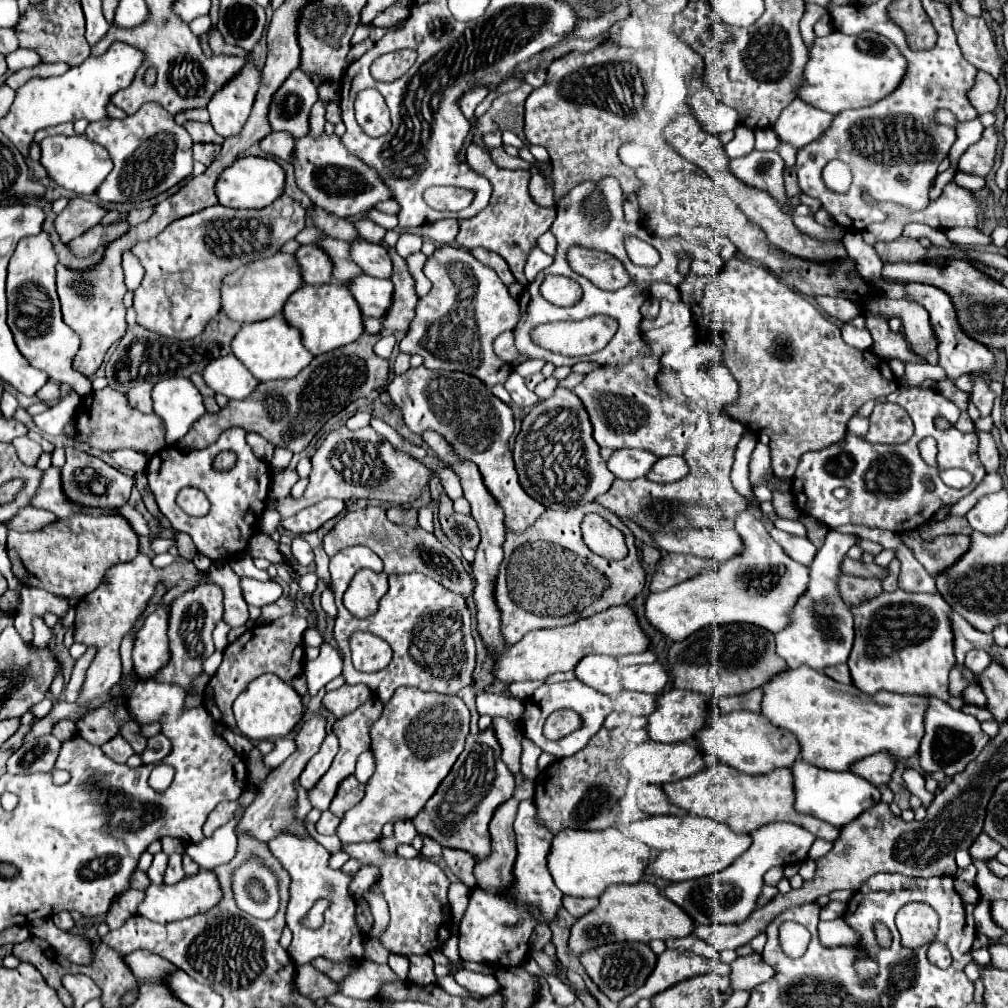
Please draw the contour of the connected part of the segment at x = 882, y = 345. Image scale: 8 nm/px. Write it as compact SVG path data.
M868 316L868 330L874 338L872 344L872 352L882 358L882 360L898 359L902 362L924 362L925 360L916 356L908 347L908 342L904 340L904 336L898 332L890 332L888 328L888 320L880 318L880 316Z

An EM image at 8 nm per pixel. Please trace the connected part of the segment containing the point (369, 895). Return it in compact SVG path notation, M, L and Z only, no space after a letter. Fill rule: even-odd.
M372 888L364 890L362 898L364 898L364 900L370 904L370 910L374 918L374 923L370 931L370 935L380 939L382 932L384 932L389 922L389 911L386 900L384 900L380 894L372 892Z

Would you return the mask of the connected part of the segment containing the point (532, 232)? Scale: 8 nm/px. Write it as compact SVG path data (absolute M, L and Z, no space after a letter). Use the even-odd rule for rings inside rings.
M474 142L468 146L466 158L468 158L468 164L476 172L484 174L492 182L494 190L492 190L490 204L482 212L472 216L470 220L460 220L460 232L456 236L456 244L460 248L466 248L466 250L482 246L486 250L492 250L492 252L500 254L510 264L510 270L512 270L514 278L520 284L526 286L526 278L524 278L526 254L530 252L530 246L536 246L538 236L542 236L552 226L552 222L556 218L556 210L542 208L530 198L530 194L528 194L530 172L528 170L504 170L504 168L498 168L490 160L488 152L482 146L474 144Z

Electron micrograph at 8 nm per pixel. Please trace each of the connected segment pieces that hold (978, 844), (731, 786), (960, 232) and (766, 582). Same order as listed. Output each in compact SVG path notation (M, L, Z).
M980 834L974 842L972 842L972 846L970 846L970 856L972 858L978 858L978 860L990 860L990 858L994 858L996 854L998 854L998 850L1000 850L1002 846L996 842L996 840L992 840L988 834Z
M718 762L698 772L696 776L678 780L674 784L664 784L662 788L668 794L670 802L684 808L688 814L706 816L706 818L724 822L734 832L740 832L740 834L750 834L768 822L784 820L784 822L792 822L810 830L816 838L822 838L822 840L834 842L840 836L840 830L836 826L830 826L828 822L822 822L820 818L814 818L810 814L802 814L794 808L794 776L790 768L778 768L770 774L752 776Z
M956 227L944 230L948 240L961 245L991 245L991 237L981 233L977 228Z
M744 510L738 520L736 520L736 530L744 540L746 550L742 552L740 558L730 560L726 564L720 566L720 570L706 570L702 572L702 576L698 574L692 580L686 580L670 590L658 592L658 594L650 594L646 600L646 618L650 620L650 624L654 628L658 628L662 634L666 634L672 640L682 640L688 638L692 632L710 626L710 624L726 624L726 622L754 622L770 632L780 632L790 624L790 610L794 610L794 606L798 604L798 598L808 590L808 582L810 582L810 566L798 564L796 560L792 560L768 534L766 526L762 524L762 520L758 516L754 516L752 512Z

